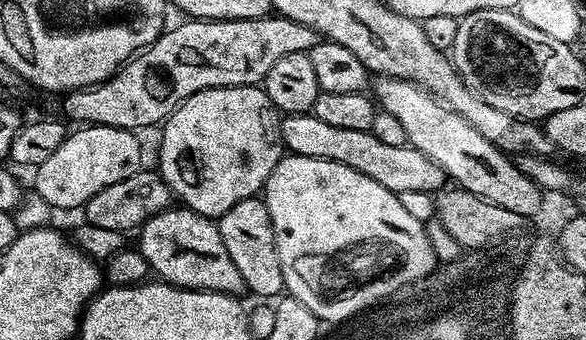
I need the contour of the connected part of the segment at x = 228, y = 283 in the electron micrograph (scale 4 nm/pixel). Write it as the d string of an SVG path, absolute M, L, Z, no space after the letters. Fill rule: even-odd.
M178 204L149 218L137 231L136 237L136 249L163 282L181 286L184 290L215 290L235 296L246 290L236 264L232 264L232 256L228 256L228 248L224 248L218 223L213 218L205 218Z

